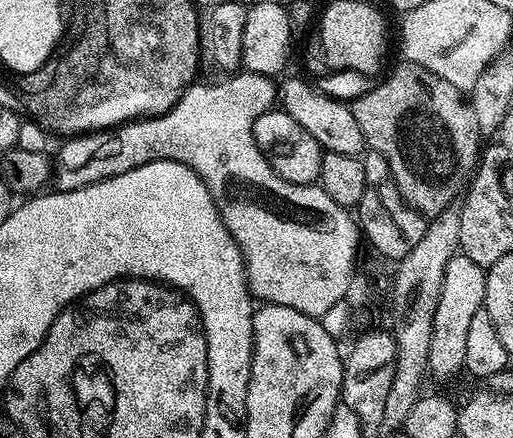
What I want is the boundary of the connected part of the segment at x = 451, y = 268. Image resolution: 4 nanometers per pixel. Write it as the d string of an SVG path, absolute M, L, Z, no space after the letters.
M462 253L456 254L446 265L446 273L442 277L442 297L438 297L438 309L434 309L434 333L430 337L430 353L428 354L428 371L440 379L448 379L451 375L461 374L466 361L466 333L470 330L470 320L484 305L486 293L486 271L470 257Z

